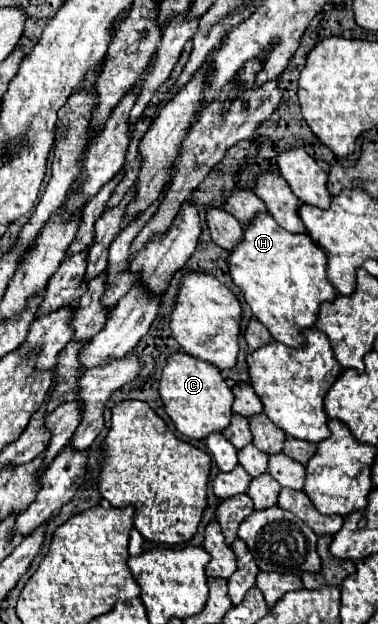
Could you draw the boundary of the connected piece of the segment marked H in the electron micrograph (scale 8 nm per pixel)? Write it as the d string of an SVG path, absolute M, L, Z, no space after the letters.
M269 213L255 215L239 241L229 251L229 275L245 297L255 319L259 319L271 337L289 347L301 347L301 329L311 327L317 319L319 305L331 301L337 291L327 281L327 257L307 233L289 233L271 219Z

